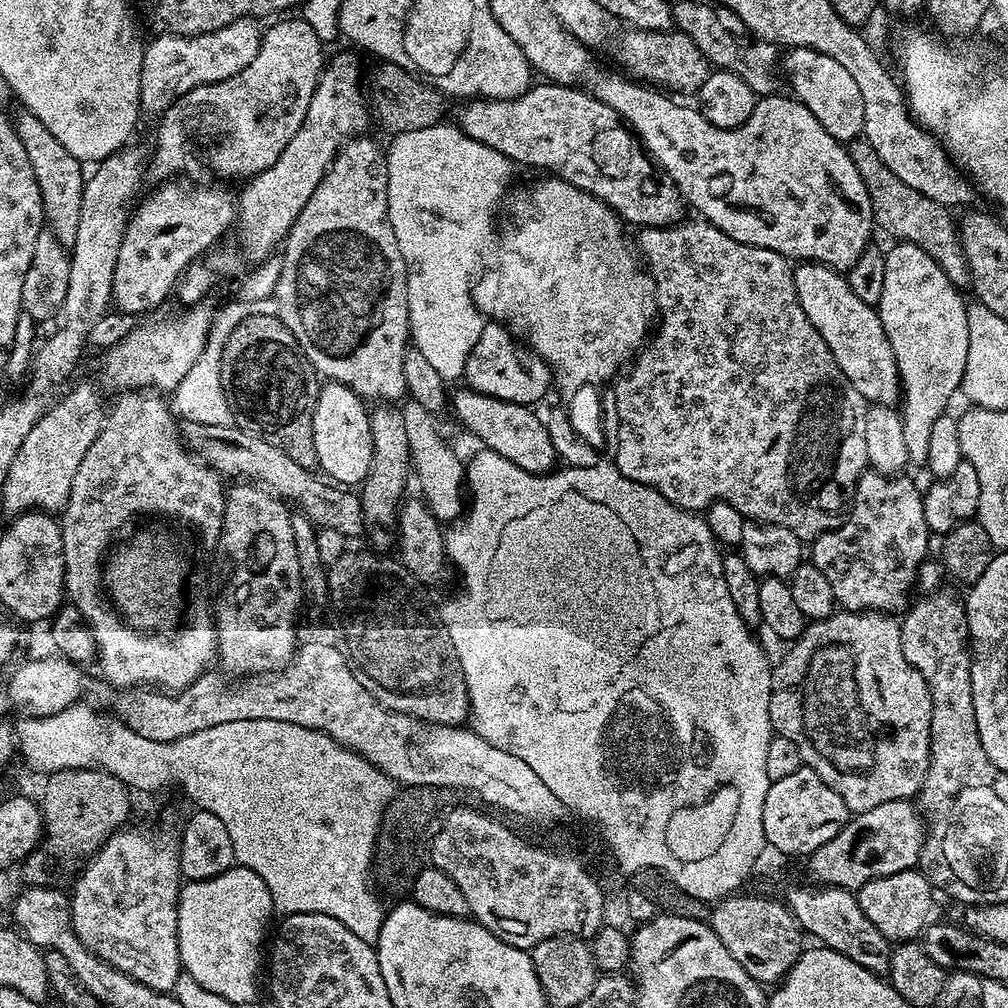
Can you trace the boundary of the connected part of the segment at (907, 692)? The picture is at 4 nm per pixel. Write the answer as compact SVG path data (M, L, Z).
M837 610L837 611L835 611L835 612L833 612L833 613L832 613L832 615L830 615L830 616L827 616L827 617L826 617L826 618L822 618L822 619L821 619L821 620L813 620L813 621L811 621L811 623L809 623L809 624L808 624L808 625L807 625L807 627L805 627L805 630L804 630L804 633L803 633L803 634L801 634L801 636L799 636L799 638L798 638L798 639L796 639L796 640L793 640L793 641L791 641L791 643L789 643L789 644L788 644L788 645L787 645L787 648L788 648L788 653L786 653L786 654L785 654L785 656L784 656L784 657L782 657L782 658L781 658L781 660L780 660L780 661L778 661L778 662L777 662L777 661L775 661L775 664L774 664L774 667L773 667L773 670L772 670L772 685L771 685L771 686L770 686L770 722L771 722L771 723L772 723L772 730L773 730L773 733L775 733L775 735L778 735L778 736L781 736L781 737L782 737L782 738L790 738L790 742L794 742L794 746L798 746L798 754L799 754L799 755L800 755L800 758L801 758L801 761L802 761L802 764L803 764L803 767L805 767L805 768L809 768L809 769L810 769L810 770L814 770L814 774L818 774L818 778L822 778L822 782L826 782L826 786L830 786L830 787L831 787L831 788L833 788L833 790L834 790L834 791L836 791L836 793L837 793L837 794L838 794L838 798L842 798L842 802L846 802L846 806L847 806L847 807L848 807L848 810L849 810L849 813L852 813L852 814L855 814L855 813L858 813L858 812L865 812L865 811L866 811L866 810L874 810L874 806L882 806L882 802L894 802L894 801L895 801L895 800L906 800L906 799L909 799L909 798L912 798L912 797L915 797L915 796L916 796L916 795L917 795L917 793L919 793L919 790L920 790L920 787L921 787L921 786L922 786L922 782L923 782L923 781L924 781L924 778L925 778L925 776L926 776L926 770L927 770L927 769L928 769L928 762L929 762L929 758L930 758L930 722L931 722L931 721L932 721L932 695L931 695L931 694L930 694L930 690L929 690L929 689L928 689L928 683L927 683L927 682L926 682L926 678L922 678L922 674L918 674L918 670L914 670L914 666L910 666L910 662L906 662L906 654L902 654L902 638L901 638L901 637L900 637L900 620L899 620L899 619L897 619L897 617L896 617L896 616L895 616L895 615L892 615L892 614L889 614L889 613L887 613L887 612L845 612L845 611L843 611L843 610Z

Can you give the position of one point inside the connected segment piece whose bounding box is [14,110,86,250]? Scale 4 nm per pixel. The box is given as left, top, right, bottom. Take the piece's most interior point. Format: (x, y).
(61, 177)

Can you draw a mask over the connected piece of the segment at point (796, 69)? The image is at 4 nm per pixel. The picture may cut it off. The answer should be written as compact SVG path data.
M794 48L787 55L782 60L782 72L788 75L788 84L795 99L804 104L818 122L822 122L822 130L826 130L826 134L841 142L855 141L864 131L866 113L862 110L858 82L854 82L850 70L813 48Z

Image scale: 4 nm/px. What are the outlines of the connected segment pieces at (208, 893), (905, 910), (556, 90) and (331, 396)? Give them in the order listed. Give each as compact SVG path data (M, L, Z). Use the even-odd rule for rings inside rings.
M236 864L212 879L185 883L180 890L178 910L183 971L200 986L235 1006L250 1003L258 992L258 974L261 975L264 964L266 930L271 916L274 906L269 887L249 868Z
M916 868L874 878L855 889L854 895L858 906L862 906L862 914L866 914L866 918L870 918L870 922L874 922L890 942L915 941L930 923L928 915L932 912L934 889L924 873Z
M536 82L513 100L472 98L461 104L464 105L457 110L454 123L467 136L482 142L482 146L490 146L490 150L498 150L498 154L506 154L513 165L529 164L532 168L545 168L548 171L545 173L568 180L591 196L597 196L611 206L625 225L640 224L641 229L669 228L671 224L679 224L685 219L686 201L675 182L657 171L652 157L626 127L624 119L610 106L594 98L591 92L565 84Z
M331 382L321 387L312 411L314 454L319 471L329 481L340 486L363 485L368 471L371 470L371 456L374 454L369 413L365 401L354 394L354 390Z

